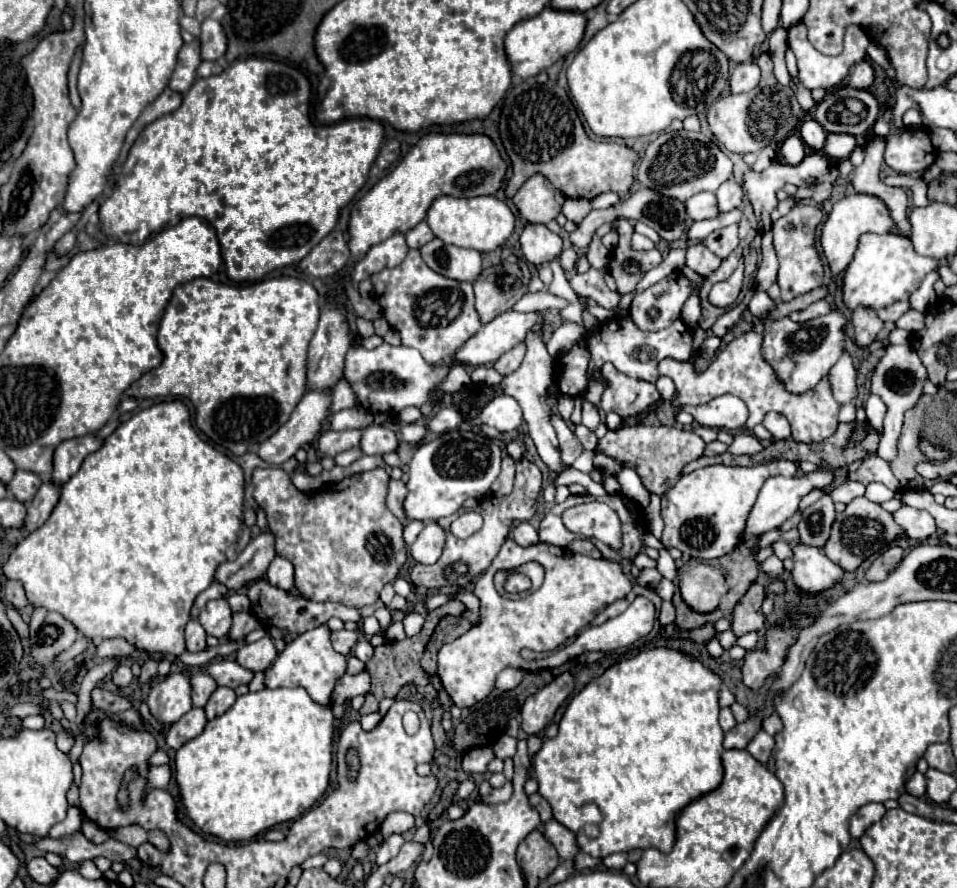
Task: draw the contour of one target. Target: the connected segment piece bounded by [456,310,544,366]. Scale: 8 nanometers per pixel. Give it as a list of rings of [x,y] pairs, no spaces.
[[[508,310],[504,314],[500,314],[498,318],[494,318],[492,322],[484,324],[476,336],[472,336],[458,352],[456,352],[456,362],[464,362],[468,366],[484,366],[484,364],[492,364],[496,362],[502,354],[506,354],[506,350],[512,350],[518,342],[526,340],[526,334],[536,326],[542,324],[544,316],[540,312],[516,312],[516,310]]]

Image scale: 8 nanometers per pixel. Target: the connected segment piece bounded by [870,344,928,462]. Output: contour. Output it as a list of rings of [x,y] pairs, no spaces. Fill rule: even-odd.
[[[890,344],[884,350],[884,356],[878,360],[878,364],[874,368],[874,374],[872,374],[872,380],[870,380],[872,382],[870,392],[880,396],[882,402],[886,404],[886,408],[888,408],[886,418],[884,418],[884,434],[882,434],[882,440],[880,440],[880,446],[878,446],[878,452],[876,452],[880,458],[890,462],[896,456],[896,440],[900,436],[900,428],[902,428],[902,422],[904,422],[904,412],[918,404],[926,380],[928,380],[926,368],[924,368],[922,360],[918,358],[918,354],[910,346]]]

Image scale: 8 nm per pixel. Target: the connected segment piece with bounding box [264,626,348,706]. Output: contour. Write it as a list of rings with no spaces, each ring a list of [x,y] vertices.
[[[318,626],[310,632],[300,634],[290,644],[286,644],[286,648],[274,660],[274,666],[270,666],[270,670],[264,672],[264,676],[266,676],[264,684],[266,684],[266,688],[302,686],[308,690],[308,694],[312,696],[314,702],[318,702],[322,706],[330,706],[334,686],[336,686],[338,678],[342,678],[342,674],[346,674],[346,662],[348,662],[346,656],[338,654],[332,648],[330,630],[326,626]]]

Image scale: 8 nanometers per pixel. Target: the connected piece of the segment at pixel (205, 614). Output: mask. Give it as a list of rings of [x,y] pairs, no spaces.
[[[224,598],[210,600],[200,610],[198,622],[206,630],[206,634],[216,636],[216,638],[224,638],[228,634],[228,630],[230,630],[230,624],[232,624],[232,612],[230,612],[228,602]]]

